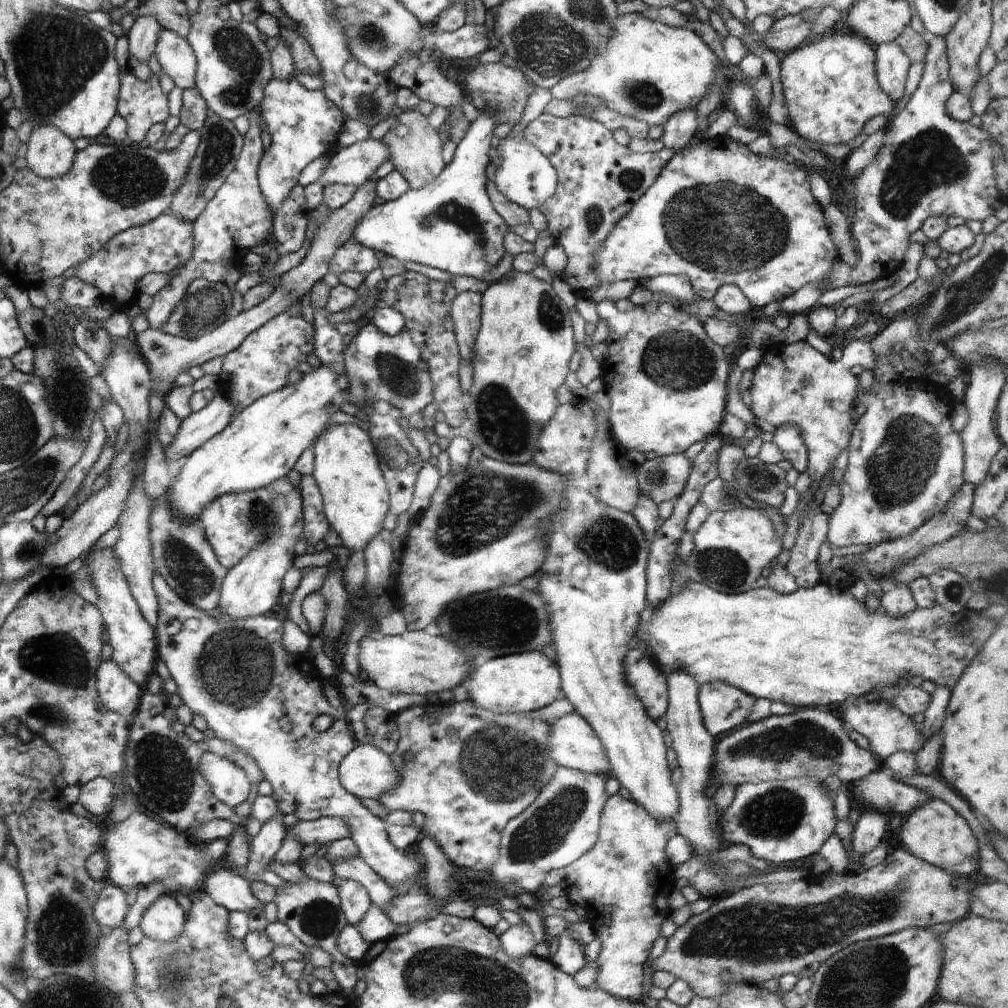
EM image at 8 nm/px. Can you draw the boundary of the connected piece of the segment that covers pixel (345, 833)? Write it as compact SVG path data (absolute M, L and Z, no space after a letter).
M318 817L313 821L299 821L288 829L288 835L302 844L320 844L324 846L328 842L341 838L351 838L352 832L346 826L344 820L330 817Z

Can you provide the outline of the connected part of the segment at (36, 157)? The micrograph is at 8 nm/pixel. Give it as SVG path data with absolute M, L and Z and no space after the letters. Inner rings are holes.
M54 125L35 127L27 144L27 167L39 177L48 179L68 175L76 162L72 140Z

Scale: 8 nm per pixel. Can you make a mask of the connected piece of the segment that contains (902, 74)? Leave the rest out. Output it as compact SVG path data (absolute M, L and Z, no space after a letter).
M894 42L874 46L876 72L880 88L899 105L905 100L905 84L910 61L902 48Z

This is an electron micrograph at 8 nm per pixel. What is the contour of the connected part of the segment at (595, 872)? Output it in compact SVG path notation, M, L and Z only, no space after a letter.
M618 793L606 799L600 819L598 842L588 851L569 864L566 868L566 893L573 907L583 905L588 913L588 921L596 930L597 937L602 942L602 950L596 961L598 976L594 980L594 988L617 996L618 1000L642 1002L644 988L644 962L652 950L654 941L658 939L660 926L670 918L671 909L660 910L655 907L655 900L662 896L657 894L663 881L663 872L668 868L665 848L670 838L678 835L673 820L658 822L648 812L638 806L633 800L623 798Z

